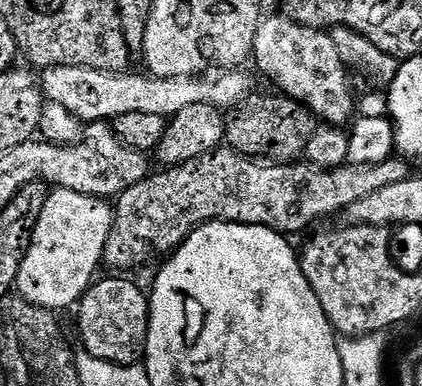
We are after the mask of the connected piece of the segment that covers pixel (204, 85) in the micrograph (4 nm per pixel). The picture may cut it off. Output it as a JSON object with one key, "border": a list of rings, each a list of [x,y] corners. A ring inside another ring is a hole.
{"border":[[[82,65],[44,68],[40,72],[39,82],[48,102],[63,105],[63,109],[71,109],[71,113],[75,113],[82,121],[111,121],[123,113],[155,113],[168,120],[191,105],[211,105],[222,109],[238,107],[255,91],[252,77],[243,72],[241,69],[225,69],[212,77],[188,75],[159,79],[148,73],[133,75]]]}

